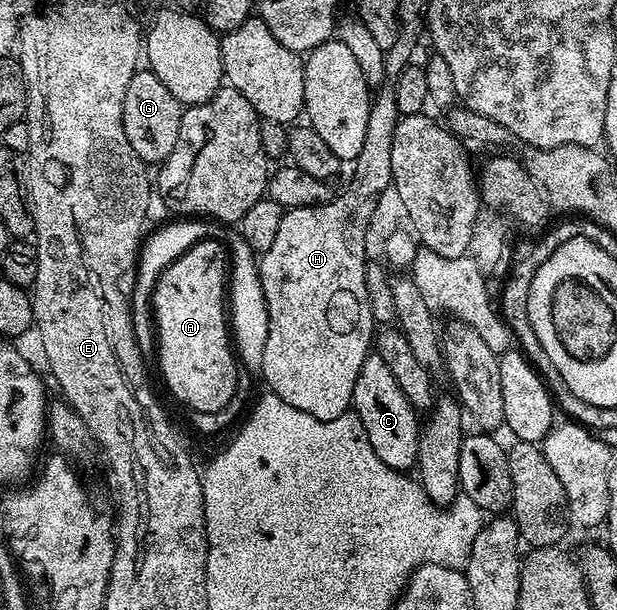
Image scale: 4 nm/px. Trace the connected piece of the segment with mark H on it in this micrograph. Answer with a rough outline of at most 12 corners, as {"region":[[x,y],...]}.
{"region":[[395,86],[348,188],[258,259],[271,394],[333,419],[374,343],[364,238],[392,186]]}

